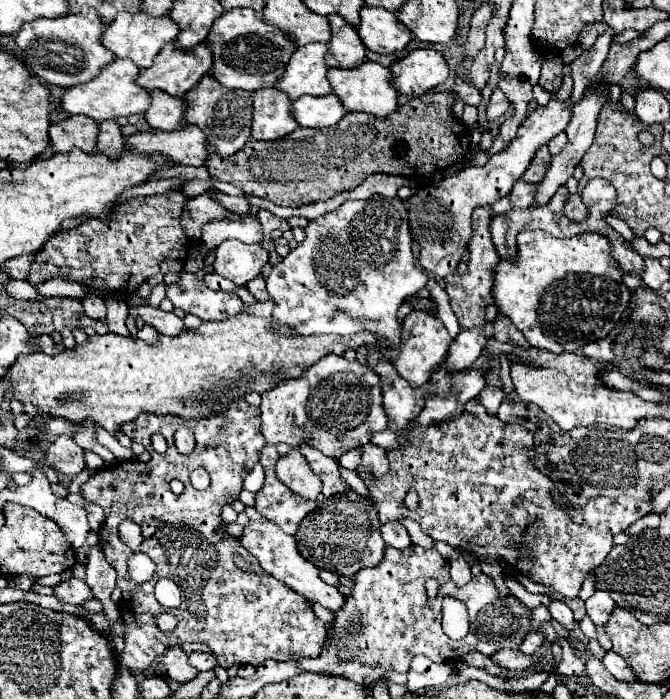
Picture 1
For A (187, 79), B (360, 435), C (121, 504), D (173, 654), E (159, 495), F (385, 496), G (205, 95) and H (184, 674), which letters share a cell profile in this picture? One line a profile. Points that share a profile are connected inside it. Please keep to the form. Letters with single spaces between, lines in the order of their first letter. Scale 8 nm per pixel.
A
B
C E
D H
F
G

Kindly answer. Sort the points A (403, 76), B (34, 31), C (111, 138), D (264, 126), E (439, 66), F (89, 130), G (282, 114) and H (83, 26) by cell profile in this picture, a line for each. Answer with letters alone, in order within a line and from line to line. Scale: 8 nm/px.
A E
B H
C
D G
F

